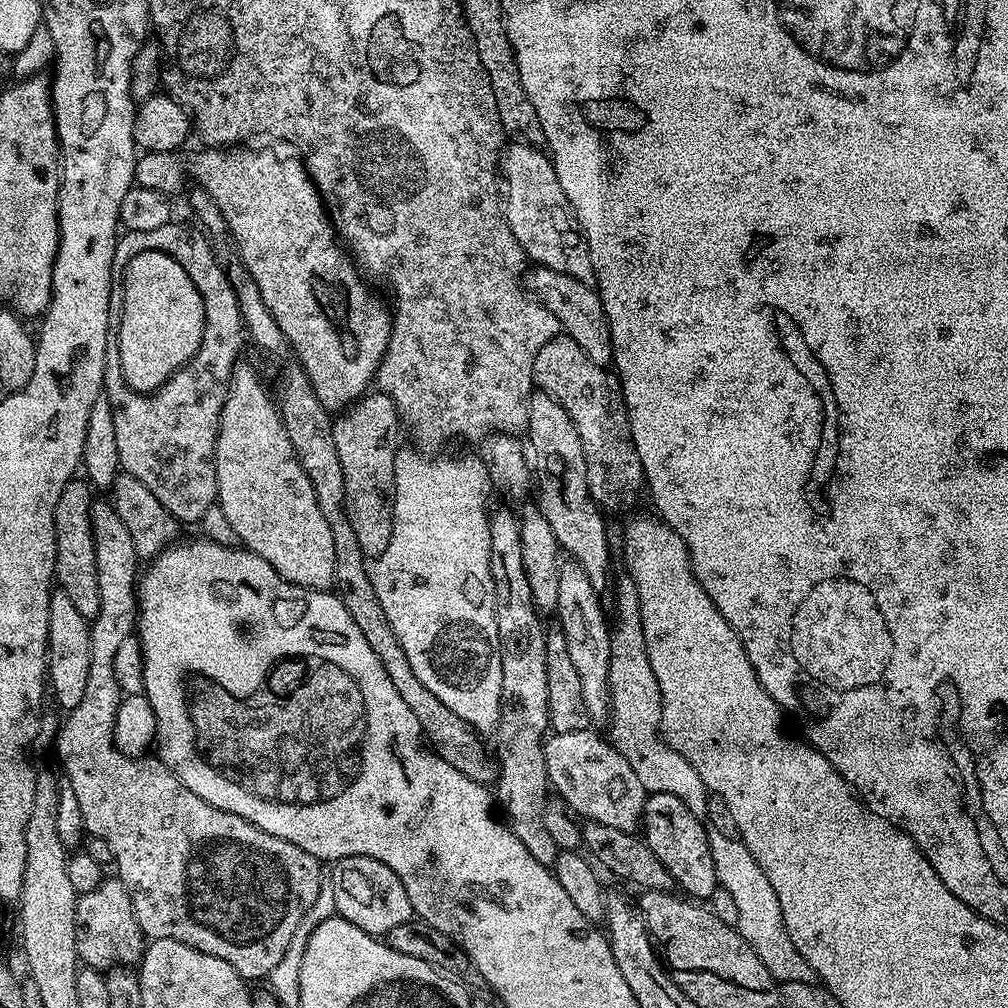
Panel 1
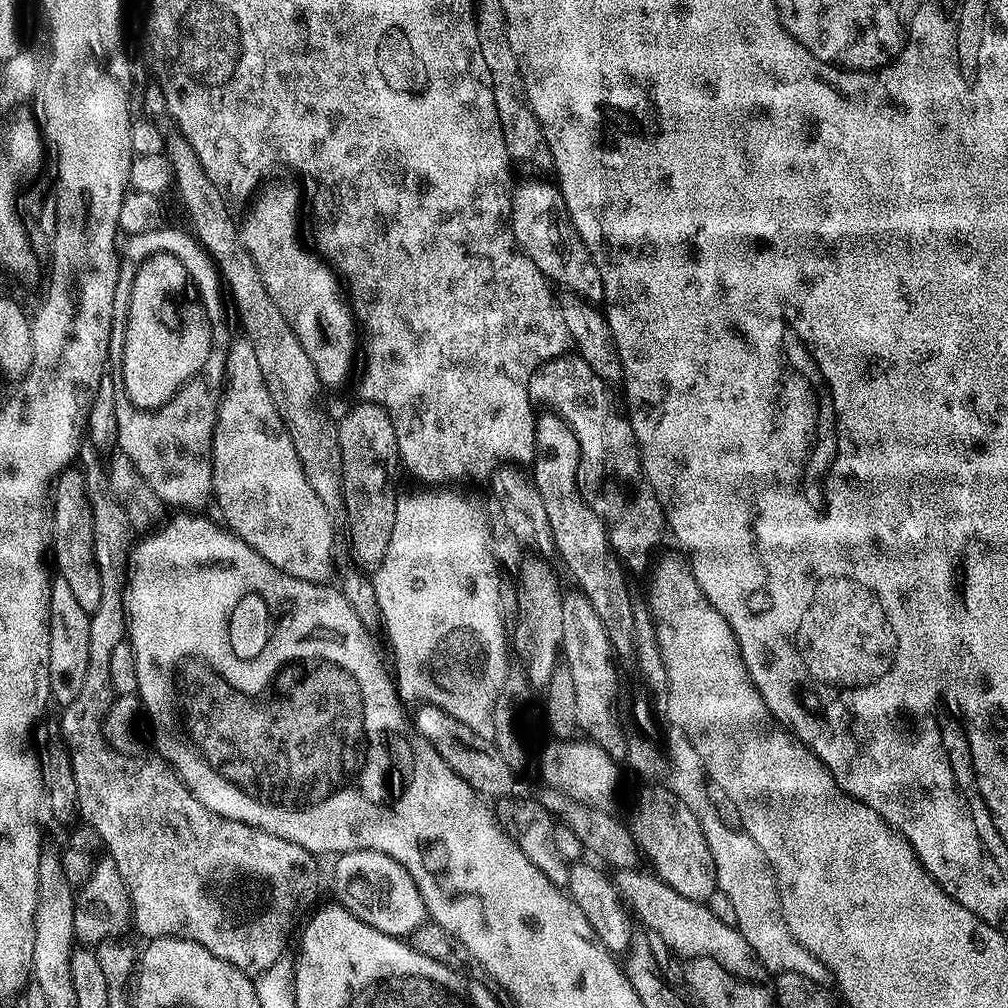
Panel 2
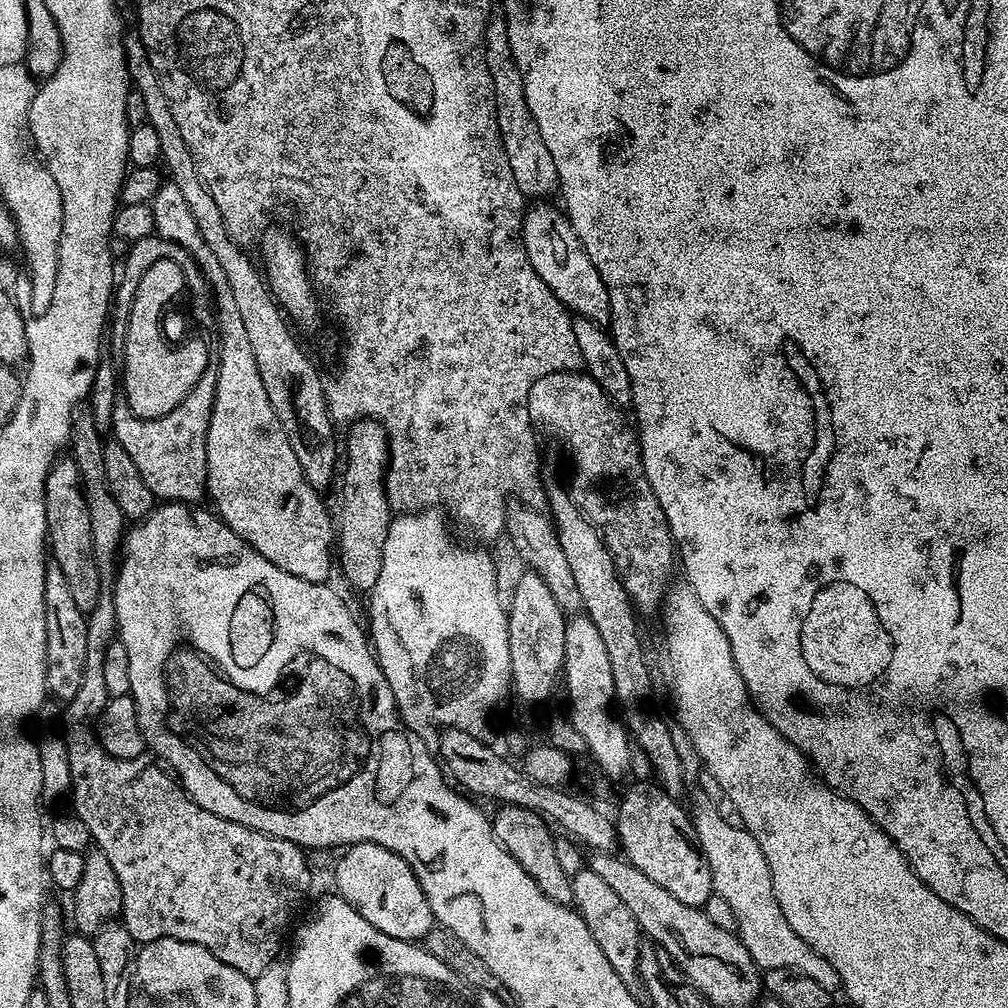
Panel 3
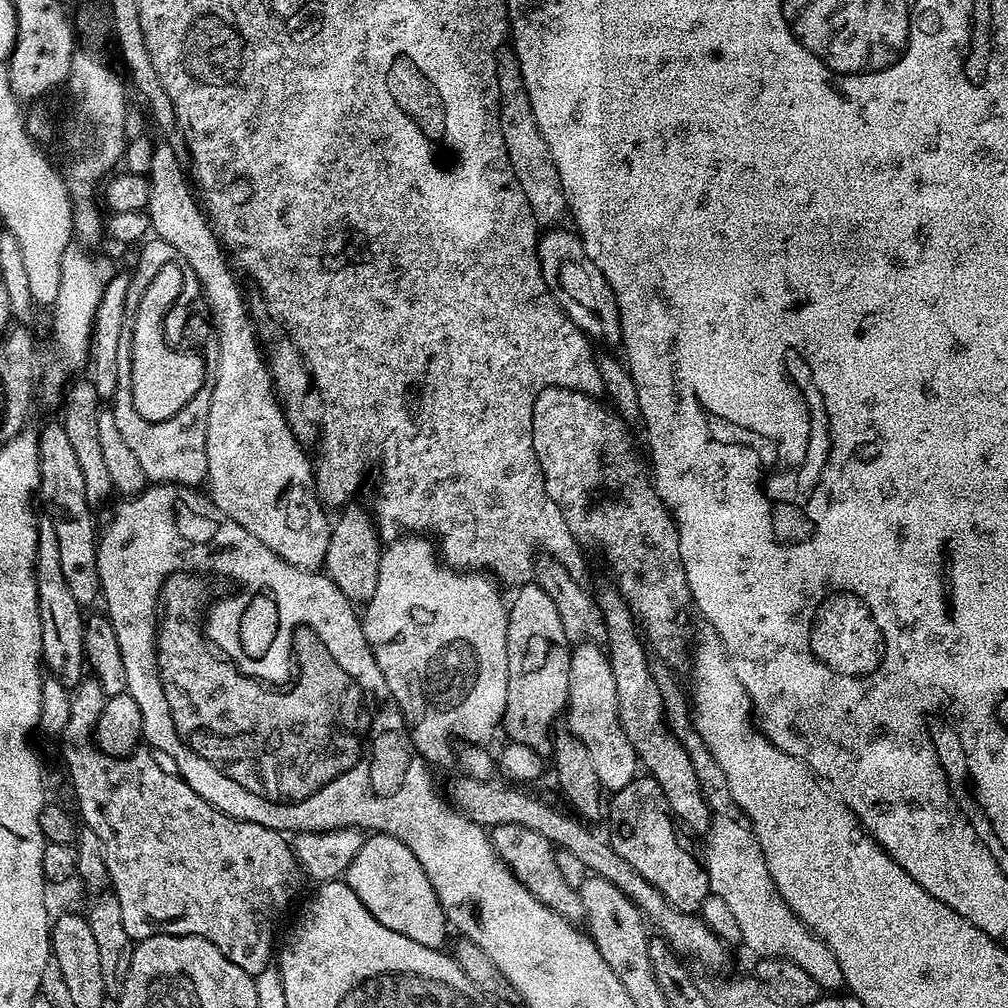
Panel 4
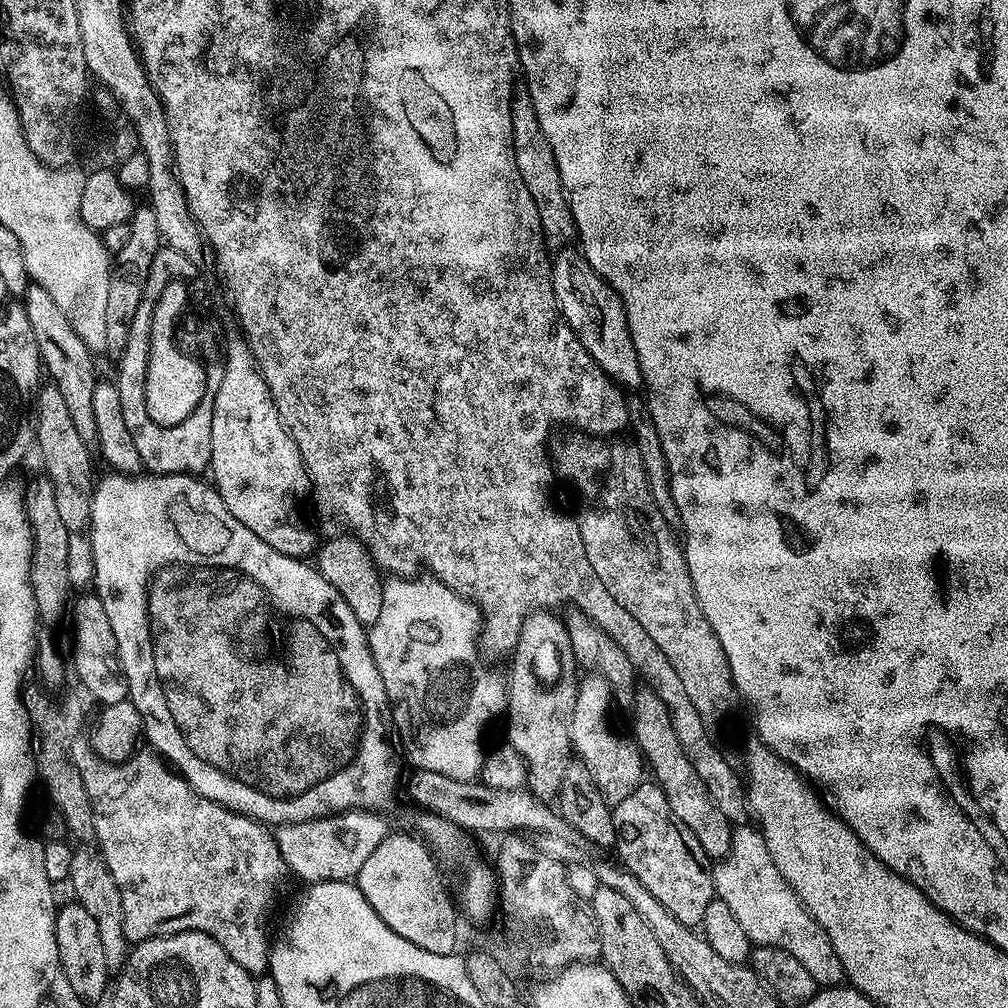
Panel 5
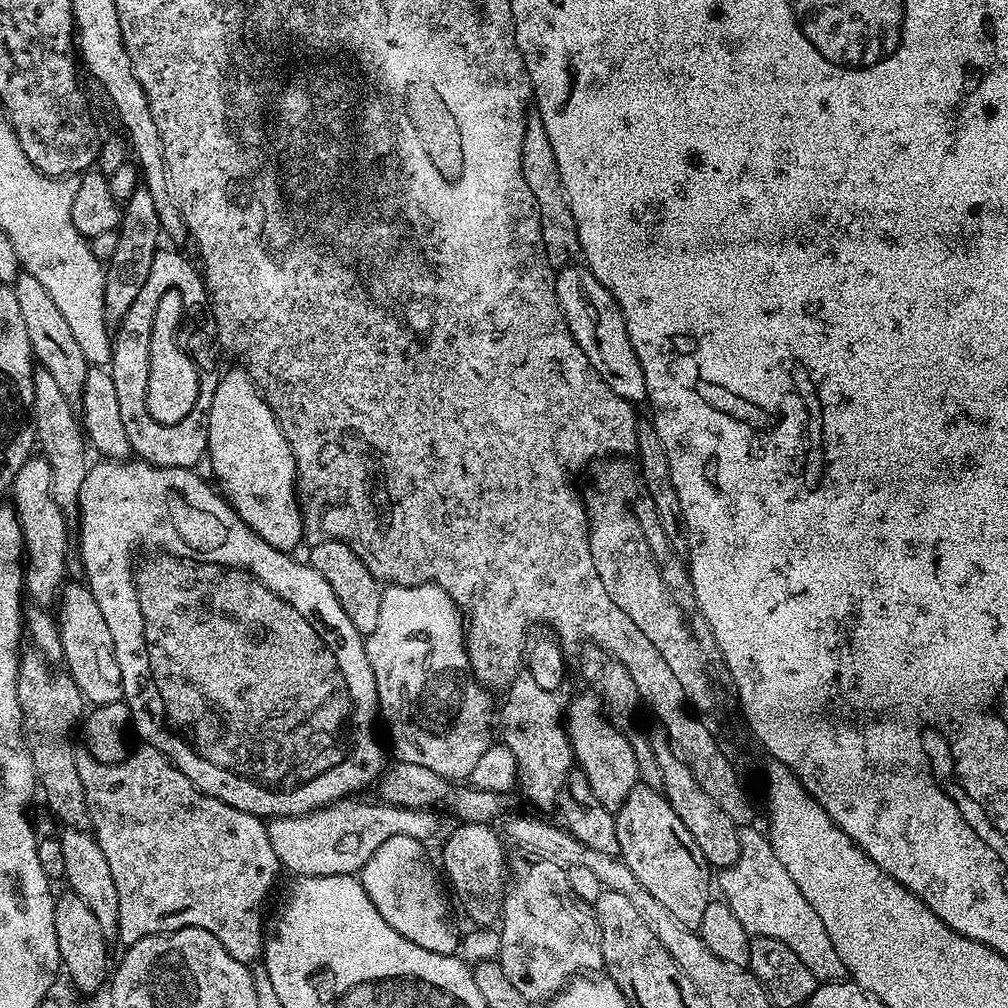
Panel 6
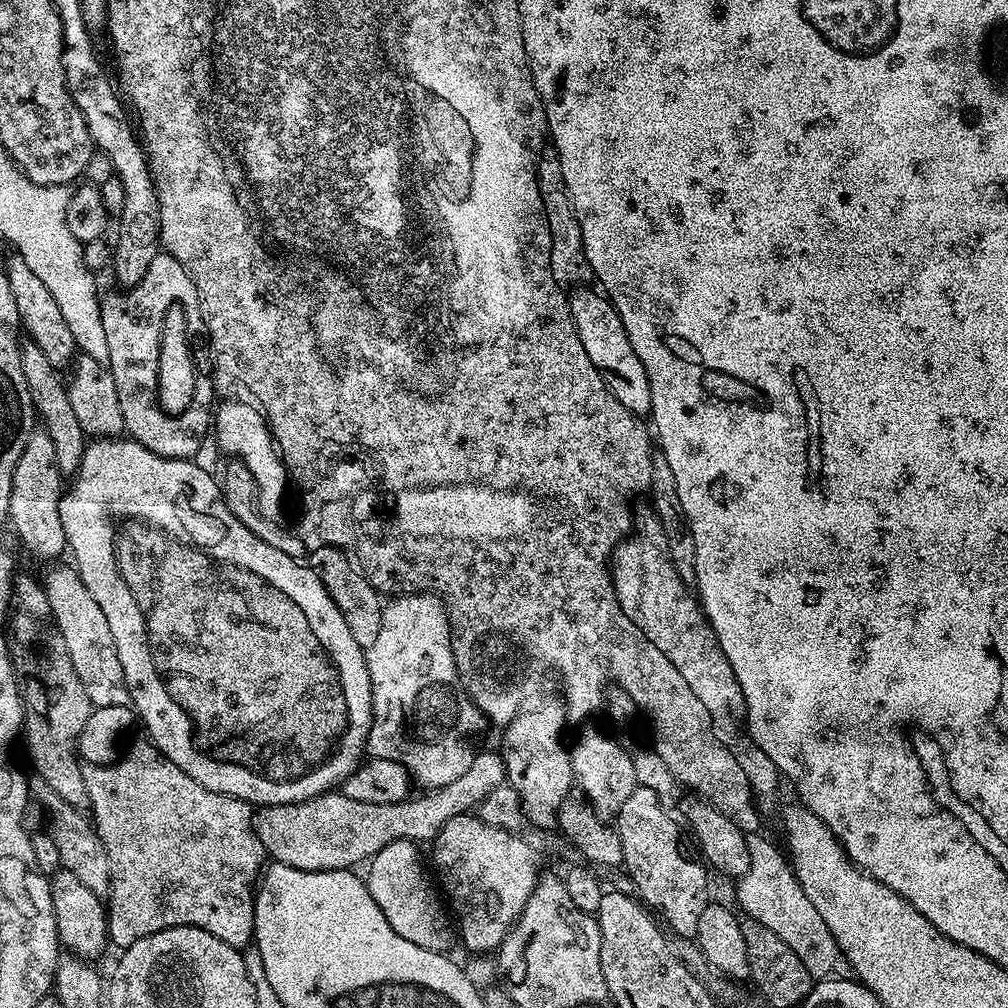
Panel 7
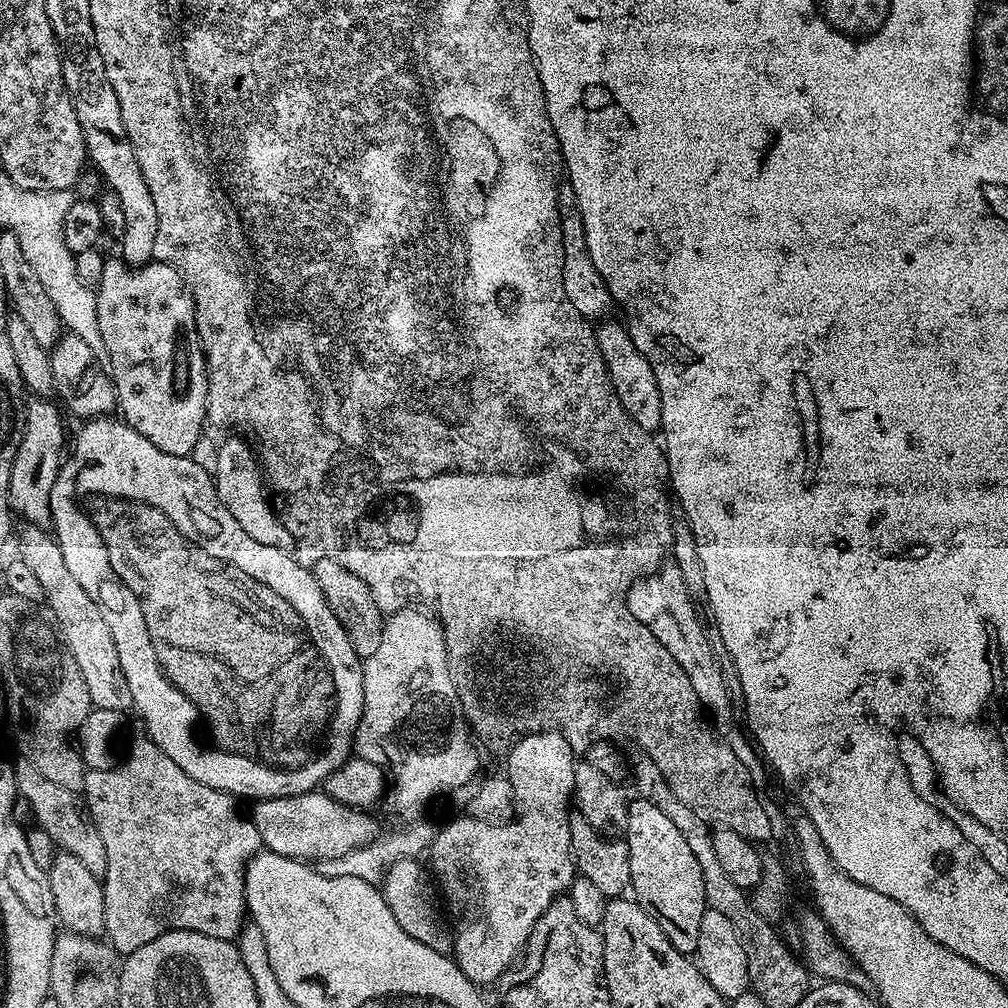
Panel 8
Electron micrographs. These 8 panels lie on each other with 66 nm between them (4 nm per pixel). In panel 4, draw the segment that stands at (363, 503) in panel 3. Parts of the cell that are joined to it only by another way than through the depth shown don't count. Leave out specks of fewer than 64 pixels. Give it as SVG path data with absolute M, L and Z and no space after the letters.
M347 507L339 513L340 521L337 524L335 521L332 528L323 571L353 605L360 606L374 598L374 586L378 586L382 541L373 513L369 509L367 512L364 508L356 507Z

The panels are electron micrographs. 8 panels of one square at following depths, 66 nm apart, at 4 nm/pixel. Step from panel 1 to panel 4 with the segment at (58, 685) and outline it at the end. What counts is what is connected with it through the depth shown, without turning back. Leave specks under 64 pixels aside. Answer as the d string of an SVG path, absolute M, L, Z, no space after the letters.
M44 518L38 524L38 546L36 547L36 589L38 590L38 614L42 622L42 657L47 675L64 688L75 690L81 687L80 680L86 676L84 658L84 622L82 606L70 594L66 578L62 574L62 561L58 551L58 534L54 534L52 521Z

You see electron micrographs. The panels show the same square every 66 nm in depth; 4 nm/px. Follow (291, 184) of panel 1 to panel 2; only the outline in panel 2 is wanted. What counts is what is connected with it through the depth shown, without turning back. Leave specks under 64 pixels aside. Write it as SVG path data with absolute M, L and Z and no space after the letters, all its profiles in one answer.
M276 184L273 188L268 188L256 201L252 204L252 209L245 214L244 220L239 221L240 240L246 246L246 250L250 254L250 258L254 260L254 266L258 266L258 274L262 274L262 286L266 286L266 294L270 294L270 298L274 300L274 306L278 306L278 310L282 312L282 318L286 318L286 322L290 326L290 330L294 330L294 334L298 338L298 342L302 342L302 350L306 350L306 354L310 358L310 362L314 364L314 370L318 372L318 378L321 385L336 388L348 375L352 372L352 359L357 359L358 344L356 348L356 332L358 336L358 321L352 311L352 305L346 299L345 293L342 291L341 281L338 279L337 273L319 255L310 253L304 249L304 244L300 241L300 196L288 184Z

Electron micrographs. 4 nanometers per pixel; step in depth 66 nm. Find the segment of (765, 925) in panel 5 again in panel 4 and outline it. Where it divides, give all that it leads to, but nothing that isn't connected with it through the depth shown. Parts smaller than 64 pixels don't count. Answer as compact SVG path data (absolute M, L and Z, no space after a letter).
M716 814L707 830L706 839L710 893L724 899L726 907L733 912L742 930L743 947L748 947L756 958L789 960L794 962L794 966L802 966L802 970L806 970L806 974L818 982L821 990L843 989L842 966L838 966L838 958L834 958L828 947L793 914L790 906L786 906L782 894L778 894L751 827L744 822L739 824L732 816Z

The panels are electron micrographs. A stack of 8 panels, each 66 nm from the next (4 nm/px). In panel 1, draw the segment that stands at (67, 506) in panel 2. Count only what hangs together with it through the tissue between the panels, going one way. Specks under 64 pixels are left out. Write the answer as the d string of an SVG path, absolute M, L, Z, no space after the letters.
M73 478L62 490L58 506L54 510L56 523L56 571L55 583L59 591L74 602L74 607L82 618L92 621L98 614L98 570L94 554L94 534L92 533L92 501L94 492L83 479Z

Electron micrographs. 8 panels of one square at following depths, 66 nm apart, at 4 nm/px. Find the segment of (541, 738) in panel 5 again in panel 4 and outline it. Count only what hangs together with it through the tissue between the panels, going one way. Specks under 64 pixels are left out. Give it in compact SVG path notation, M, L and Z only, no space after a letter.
M526 582L522 584L515 592L516 597L510 600L508 608L508 633L506 634L506 666L508 667L508 685L506 686L506 710L504 711L504 723L502 725L503 735L508 735L507 739L513 744L521 744L522 746L530 746L530 750L534 750L538 755L548 758L553 755L552 744L554 737L554 729L557 727L558 721L561 719L562 713L568 706L568 695L570 694L570 658L572 657L573 645L568 642L566 633L562 630L561 619L558 616L558 609L554 606L553 599L550 598L546 591L539 587L536 582Z

